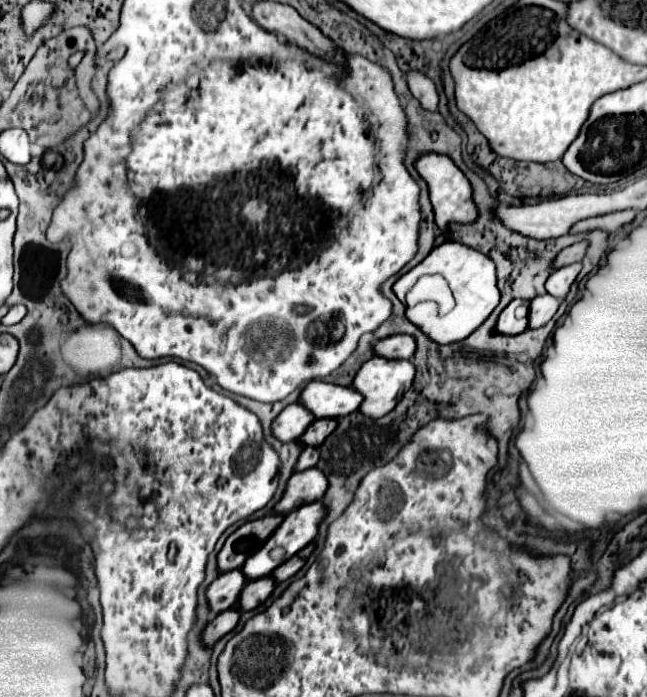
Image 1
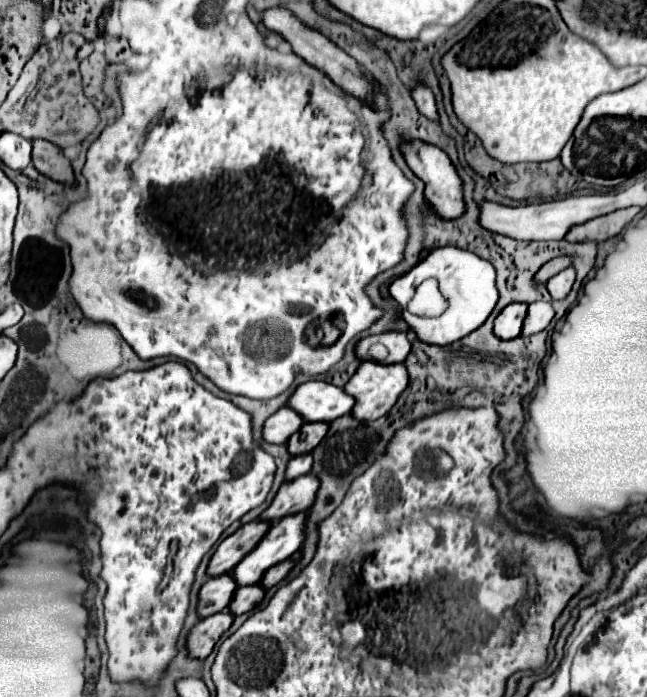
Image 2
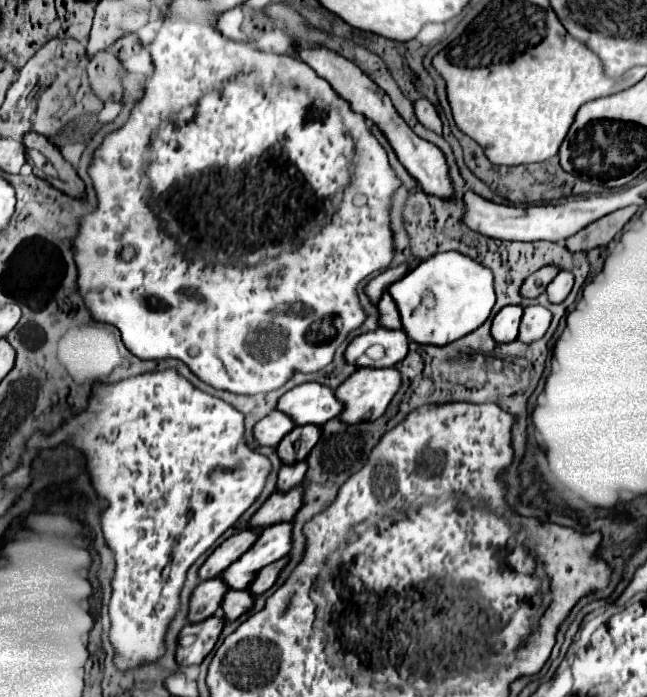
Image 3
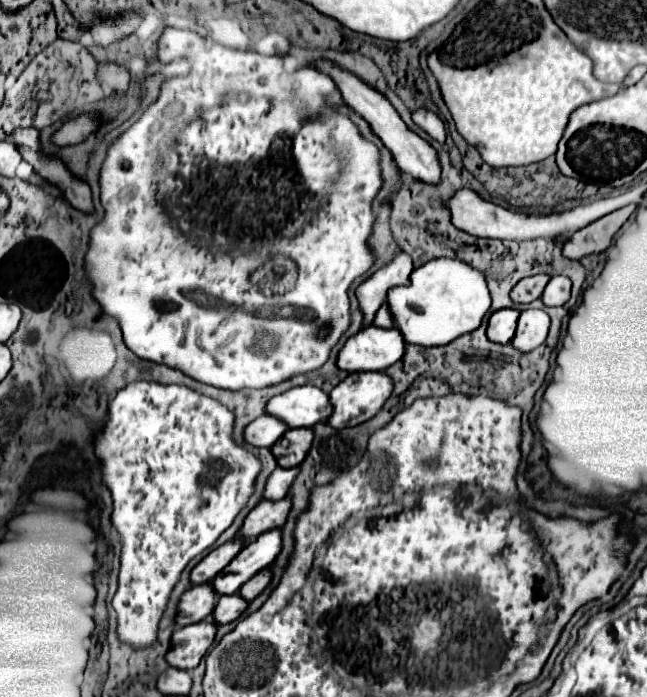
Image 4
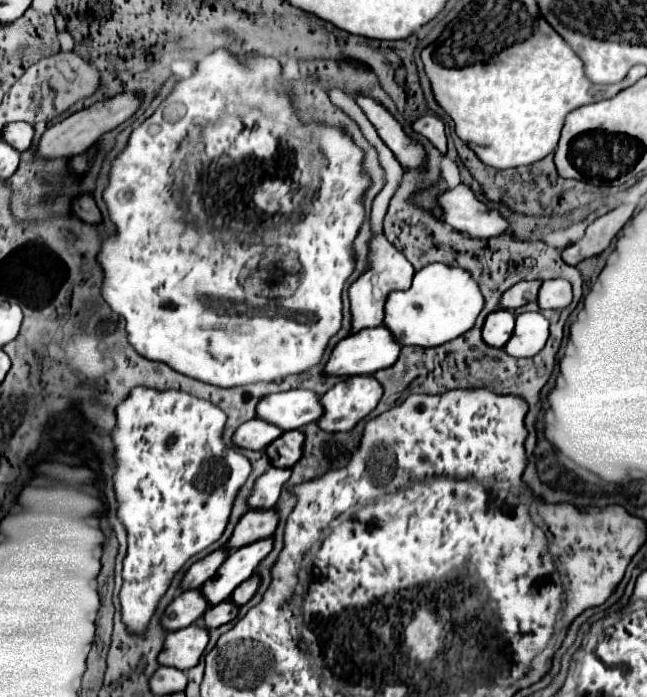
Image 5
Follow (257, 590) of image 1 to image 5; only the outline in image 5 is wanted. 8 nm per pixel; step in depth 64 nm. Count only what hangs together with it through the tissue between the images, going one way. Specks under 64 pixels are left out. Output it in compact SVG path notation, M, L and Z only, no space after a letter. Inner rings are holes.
M224 600L216 606L212 606L204 614L204 624L206 624L206 628L218 628L218 626L234 620L236 616L238 616L238 606L232 600Z

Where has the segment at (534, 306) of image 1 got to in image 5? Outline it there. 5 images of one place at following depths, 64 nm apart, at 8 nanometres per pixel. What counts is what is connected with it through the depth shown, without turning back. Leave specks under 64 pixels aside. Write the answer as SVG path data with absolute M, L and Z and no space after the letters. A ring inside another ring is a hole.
M524 312L516 316L516 328L504 350L516 358L534 356L548 340L548 318L542 312Z

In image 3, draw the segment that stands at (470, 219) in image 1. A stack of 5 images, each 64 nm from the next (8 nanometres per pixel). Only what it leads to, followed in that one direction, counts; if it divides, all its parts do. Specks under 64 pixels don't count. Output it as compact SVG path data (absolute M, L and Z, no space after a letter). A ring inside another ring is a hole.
M312 46L312 48L298 48L298 56L322 78L326 78L332 88L344 98L350 102L352 110L368 116L370 120L374 120L382 132L386 134L386 138L390 140L398 160L404 164L404 168L420 182L424 194L430 194L430 196L436 196L440 200L450 200L454 196L454 186L452 186L452 180L450 180L450 172L448 172L448 164L446 164L446 158L444 154L440 152L440 148L436 148L434 144L418 138L410 126L400 120L400 116L396 114L390 98L386 96L386 92L382 88L378 88L372 80L368 80L368 76L356 66L352 64L352 60L346 60L342 54L326 48L326 46Z

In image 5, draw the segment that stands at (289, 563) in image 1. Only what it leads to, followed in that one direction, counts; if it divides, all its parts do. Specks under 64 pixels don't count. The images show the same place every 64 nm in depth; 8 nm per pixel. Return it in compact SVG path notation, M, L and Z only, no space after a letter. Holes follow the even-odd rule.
M254 574L254 576L248 578L244 584L240 584L240 588L236 588L236 592L232 594L234 604L244 606L244 604L246 604L246 602L256 594L258 586L260 586L260 574Z

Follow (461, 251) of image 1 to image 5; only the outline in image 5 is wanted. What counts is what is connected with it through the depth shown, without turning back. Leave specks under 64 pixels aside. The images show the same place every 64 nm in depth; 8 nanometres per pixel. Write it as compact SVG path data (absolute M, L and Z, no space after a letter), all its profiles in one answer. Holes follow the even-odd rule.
M434 262L414 274L414 282L408 290L394 290L388 296L384 326L402 346L432 348L472 330L482 308L482 290L468 270Z

